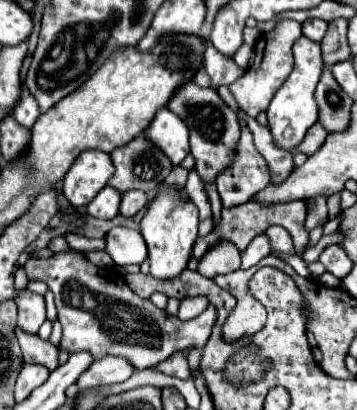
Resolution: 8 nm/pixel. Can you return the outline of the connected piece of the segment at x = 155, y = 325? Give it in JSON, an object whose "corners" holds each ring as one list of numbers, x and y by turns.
{"corners":[[77,251,57,253,51,259,29,259,25,263,25,275,29,281,47,283,53,291,59,323,63,327,63,349,69,353,89,349,95,359,105,355,125,357,135,369,153,367,179,351,187,355,191,347,203,349,215,321,215,309,211,305,191,321,169,317,163,309,151,305,151,301,137,297,117,271,101,269]]}

